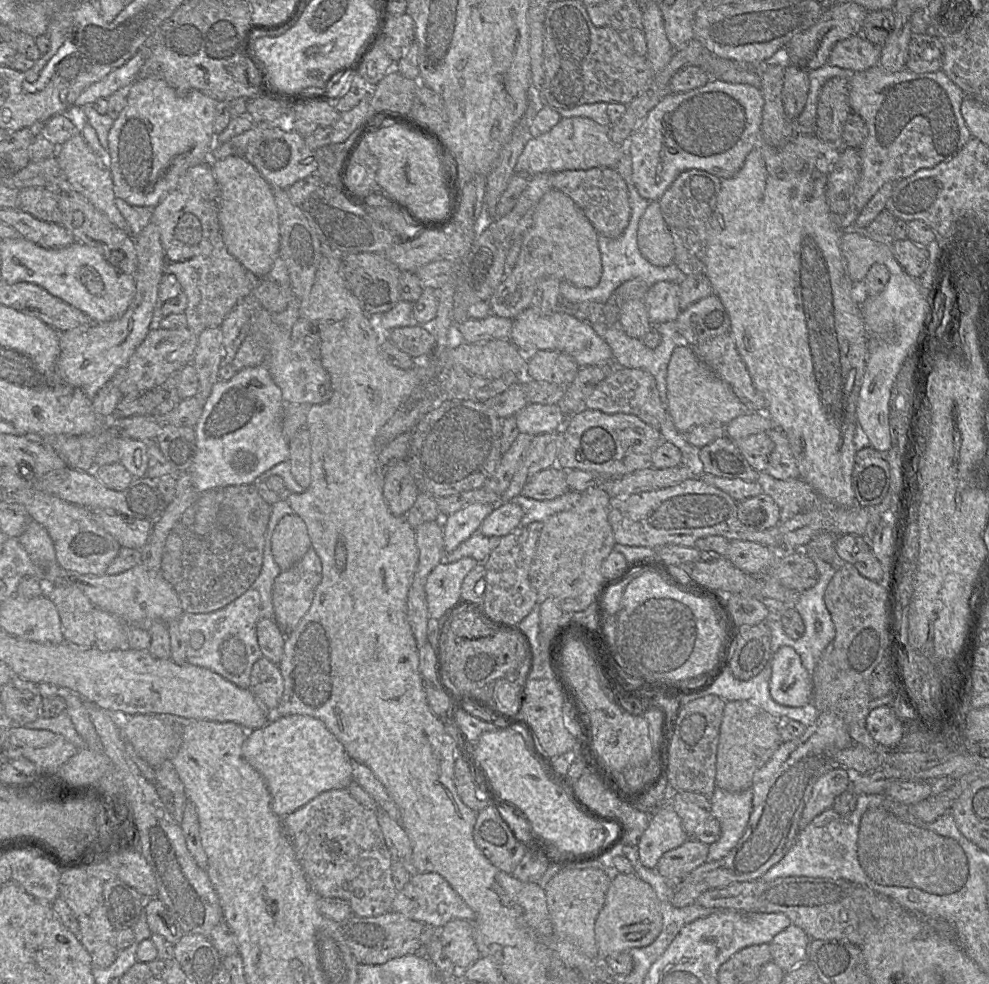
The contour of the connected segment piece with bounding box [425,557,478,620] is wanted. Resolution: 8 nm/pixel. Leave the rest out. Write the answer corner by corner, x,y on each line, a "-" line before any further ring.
465,557
456,562
438,564
429,574
425,593
429,618
442,619
447,610
461,598
461,586
467,574
478,564

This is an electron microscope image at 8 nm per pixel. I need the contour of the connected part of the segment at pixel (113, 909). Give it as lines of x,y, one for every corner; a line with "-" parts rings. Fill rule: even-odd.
119,878
103,882
107,917
115,928
133,928
146,907
145,897

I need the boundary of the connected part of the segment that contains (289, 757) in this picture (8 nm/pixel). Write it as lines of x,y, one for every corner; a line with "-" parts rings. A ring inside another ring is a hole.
275,712
269,713
270,720
265,726
247,732
247,738
242,745
242,754
264,778
271,796
272,811
278,817
293,813
324,791
348,787
353,781
352,759
321,720
307,715
277,717

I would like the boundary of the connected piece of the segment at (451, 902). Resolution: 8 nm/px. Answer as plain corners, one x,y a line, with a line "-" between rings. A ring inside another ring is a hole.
434,872
413,874
405,887
397,892
391,911
438,930
453,919
462,919
470,922
475,919
474,911
440,874

